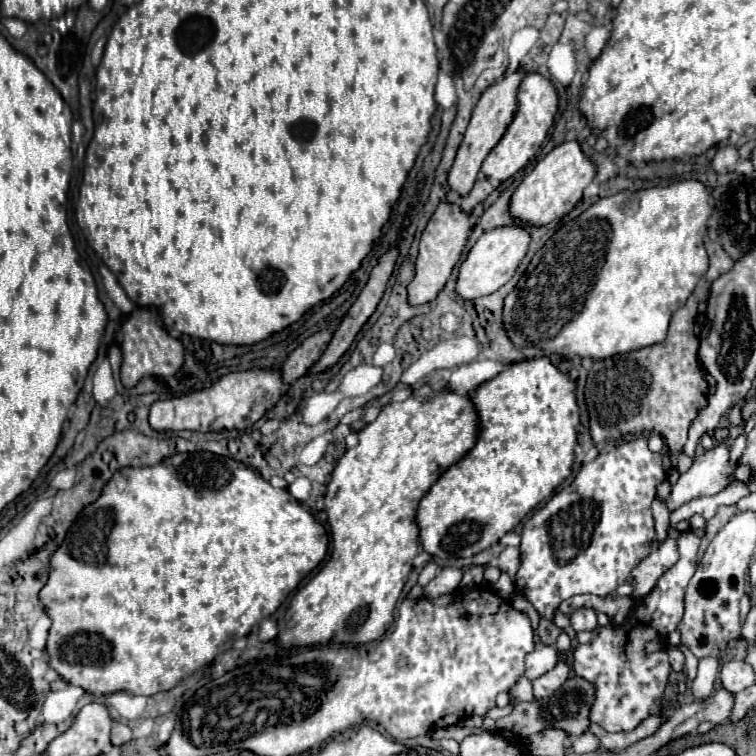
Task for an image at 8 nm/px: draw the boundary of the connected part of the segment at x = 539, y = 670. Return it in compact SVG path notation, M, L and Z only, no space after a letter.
M539 645L537 649L533 649L531 653L525 655L525 677L527 679L537 679L543 673L547 673L549 669L553 669L559 661L557 649L549 647L549 645Z

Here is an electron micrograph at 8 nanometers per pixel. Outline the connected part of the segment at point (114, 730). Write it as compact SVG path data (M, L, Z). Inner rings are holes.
M113 723L113 727L111 727L111 743L113 745L123 745L123 743L127 743L131 739L133 739L133 733L131 733L129 725Z

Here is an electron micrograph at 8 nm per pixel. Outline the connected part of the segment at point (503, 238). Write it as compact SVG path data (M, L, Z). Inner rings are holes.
M499 227L493 231L483 233L477 243L469 249L467 257L463 259L457 275L457 285L455 291L461 299L477 299L483 295L491 295L497 291L501 285L505 285L517 271L517 265L525 257L529 249L531 237L523 227Z

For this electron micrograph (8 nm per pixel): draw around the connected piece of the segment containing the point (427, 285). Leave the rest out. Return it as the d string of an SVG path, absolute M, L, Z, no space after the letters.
M439 203L437 211L433 213L433 217L429 219L427 227L421 233L419 255L417 255L417 261L415 261L415 277L407 285L407 301L409 301L409 305L413 305L413 307L423 305L423 303L429 303L429 301L433 301L437 297L437 293L447 283L455 263L461 259L461 251L465 247L465 241L467 241L469 233L471 233L469 215L463 213L457 205Z

